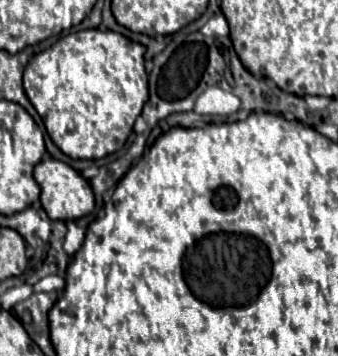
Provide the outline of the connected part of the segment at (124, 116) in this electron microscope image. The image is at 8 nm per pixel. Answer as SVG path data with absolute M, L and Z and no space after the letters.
M85 29L61 37L49 49L35 55L23 72L23 88L53 143L73 159L101 159L121 149L133 129L135 119L147 101L145 47L115 31Z

